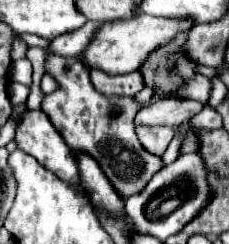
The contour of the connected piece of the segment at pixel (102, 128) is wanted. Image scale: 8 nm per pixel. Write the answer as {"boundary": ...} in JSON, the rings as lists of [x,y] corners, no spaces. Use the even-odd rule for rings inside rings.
{"boundary":[[[49,55],[45,63],[47,75],[51,75],[59,85],[59,89],[45,95],[41,103],[41,109],[49,115],[53,127],[61,133],[61,137],[71,149],[85,151],[99,161],[103,173],[109,177],[115,191],[123,199],[127,199],[133,193],[139,193],[145,187],[145,183],[161,169],[161,159],[147,153],[141,147],[135,135],[133,117],[137,111],[162,100],[163,97],[154,95],[151,101],[145,103],[135,103],[131,97],[107,97],[95,91],[89,79],[89,69],[81,61]],[[117,111],[121,113],[115,115]]]}

